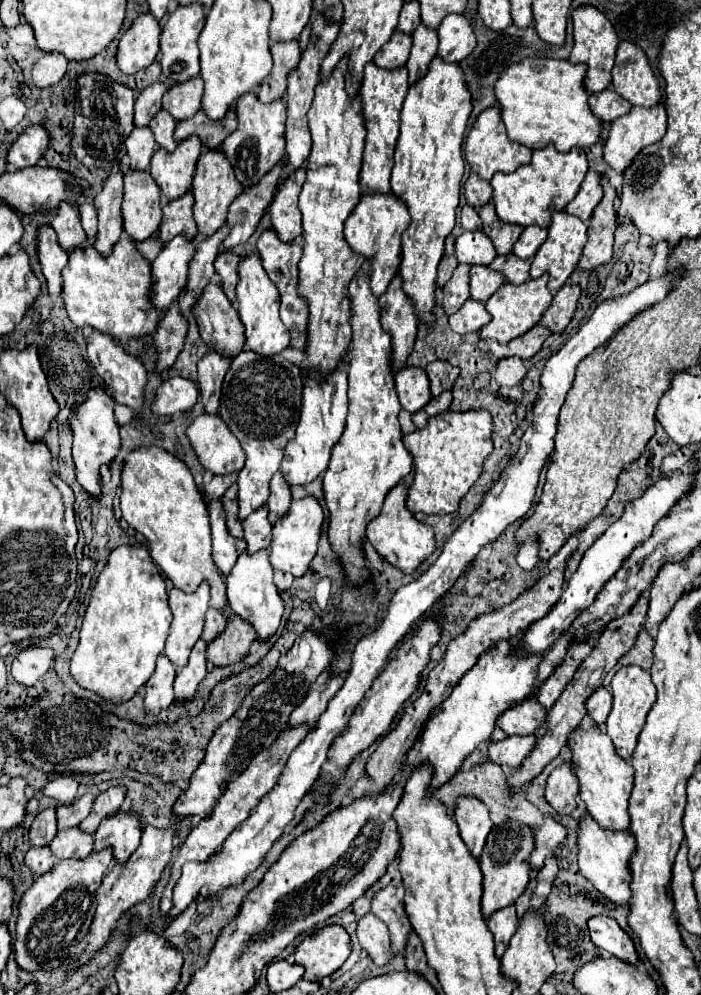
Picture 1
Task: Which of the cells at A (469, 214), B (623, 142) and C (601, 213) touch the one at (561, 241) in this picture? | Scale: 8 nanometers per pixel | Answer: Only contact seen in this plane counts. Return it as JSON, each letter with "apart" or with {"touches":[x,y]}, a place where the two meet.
{"A":"apart","B":"apart","C":{"touches":[584,244]}}

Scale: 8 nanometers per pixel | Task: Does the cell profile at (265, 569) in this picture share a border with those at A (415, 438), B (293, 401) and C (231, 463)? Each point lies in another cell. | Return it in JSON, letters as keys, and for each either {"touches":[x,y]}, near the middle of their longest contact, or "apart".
{"A":"apart","B":{"touches":[256,552]},"C":"apart"}

